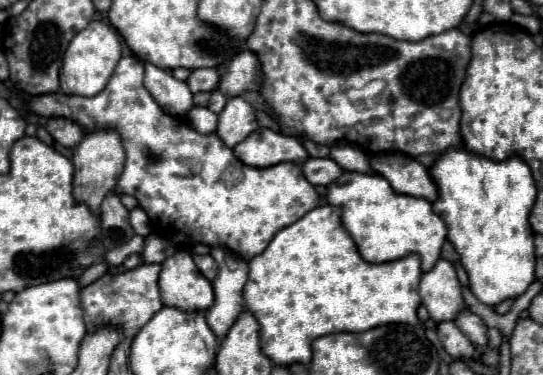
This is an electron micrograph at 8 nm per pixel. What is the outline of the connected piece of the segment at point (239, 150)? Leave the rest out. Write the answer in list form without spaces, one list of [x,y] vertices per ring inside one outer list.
[[[269,128],[250,134],[234,147],[234,155],[248,167],[266,169],[280,163],[306,163],[308,153],[296,139]]]

